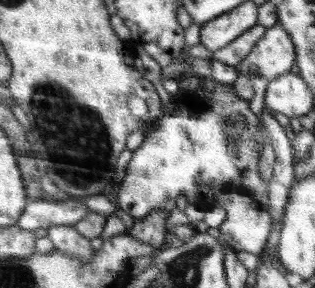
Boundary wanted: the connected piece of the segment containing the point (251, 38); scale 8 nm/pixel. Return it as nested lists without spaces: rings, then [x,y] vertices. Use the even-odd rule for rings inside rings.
[[[257,23],[254,27],[250,27],[250,29],[244,31],[242,35],[236,37],[234,41],[222,47],[222,49],[213,51],[211,59],[217,59],[222,63],[228,64],[228,66],[238,66],[238,63],[240,63],[240,61],[254,49],[258,41],[262,39],[266,30],[267,27]]]

